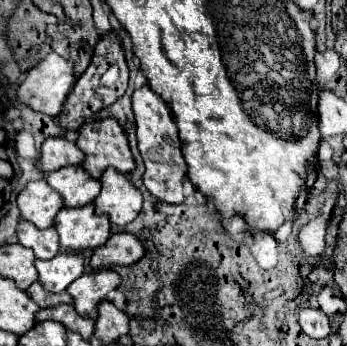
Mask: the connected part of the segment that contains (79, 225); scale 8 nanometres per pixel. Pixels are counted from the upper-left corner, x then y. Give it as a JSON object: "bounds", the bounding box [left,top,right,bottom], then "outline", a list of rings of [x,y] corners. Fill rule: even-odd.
{"bounds":[54,203,110,251],"outline":[[[92,203],[76,209],[60,209],[54,227],[60,235],[60,247],[66,251],[96,249],[110,237],[108,215],[96,215]]]}

